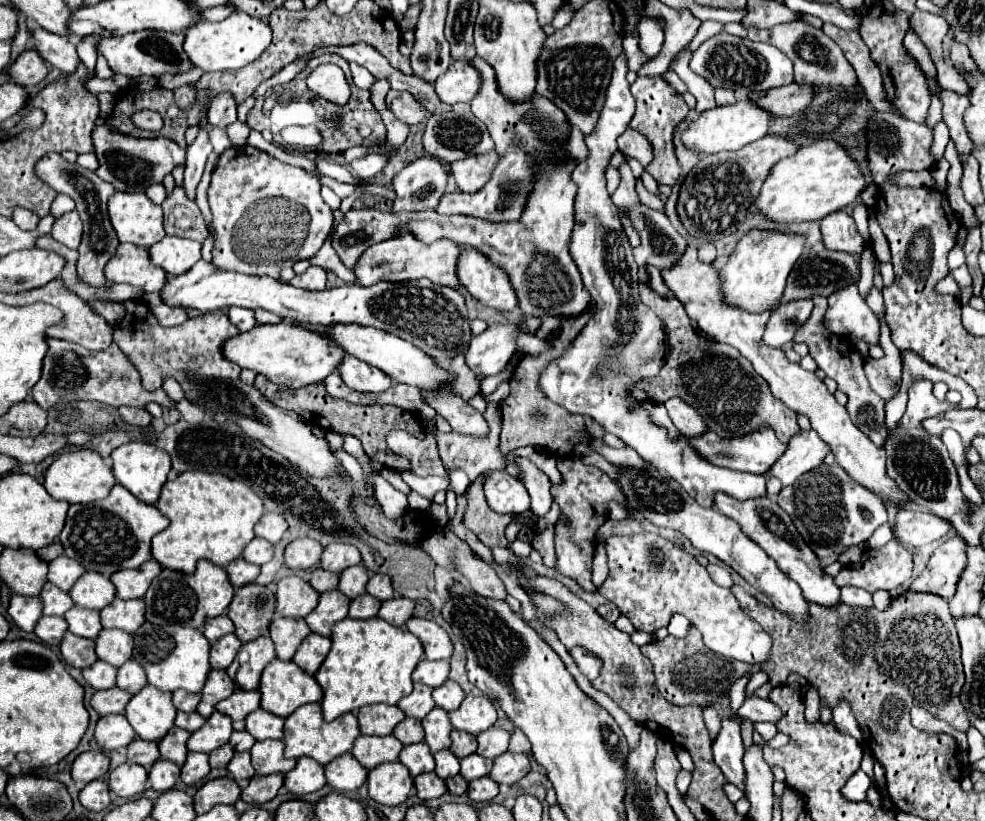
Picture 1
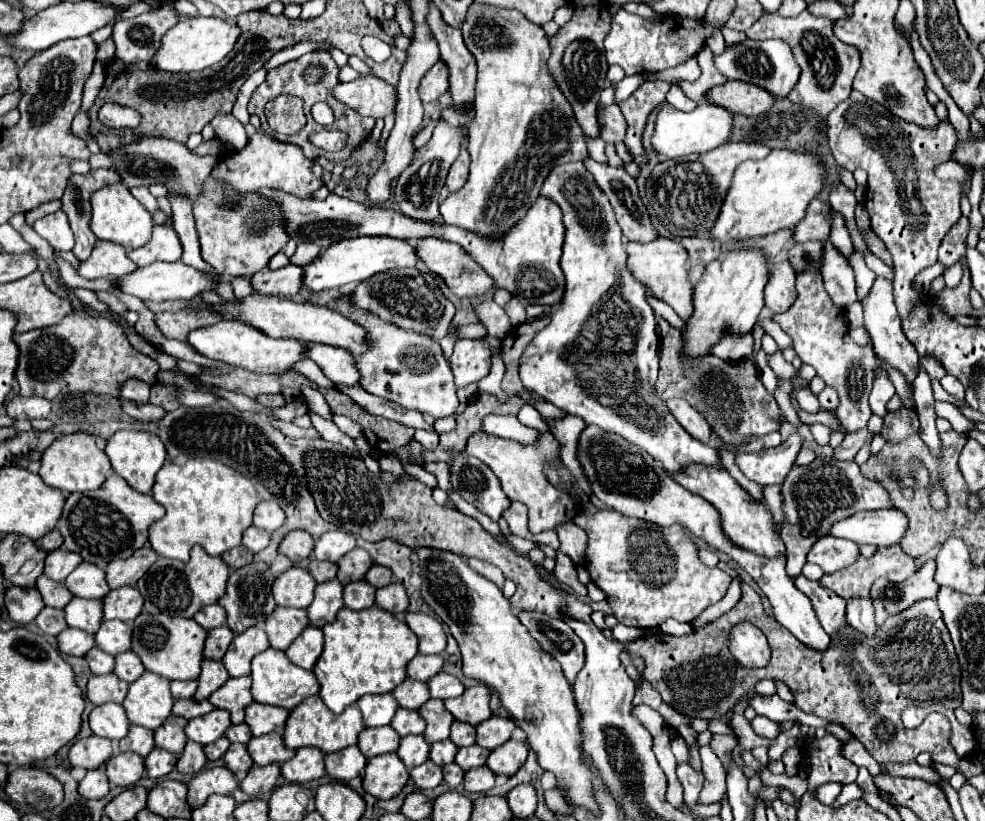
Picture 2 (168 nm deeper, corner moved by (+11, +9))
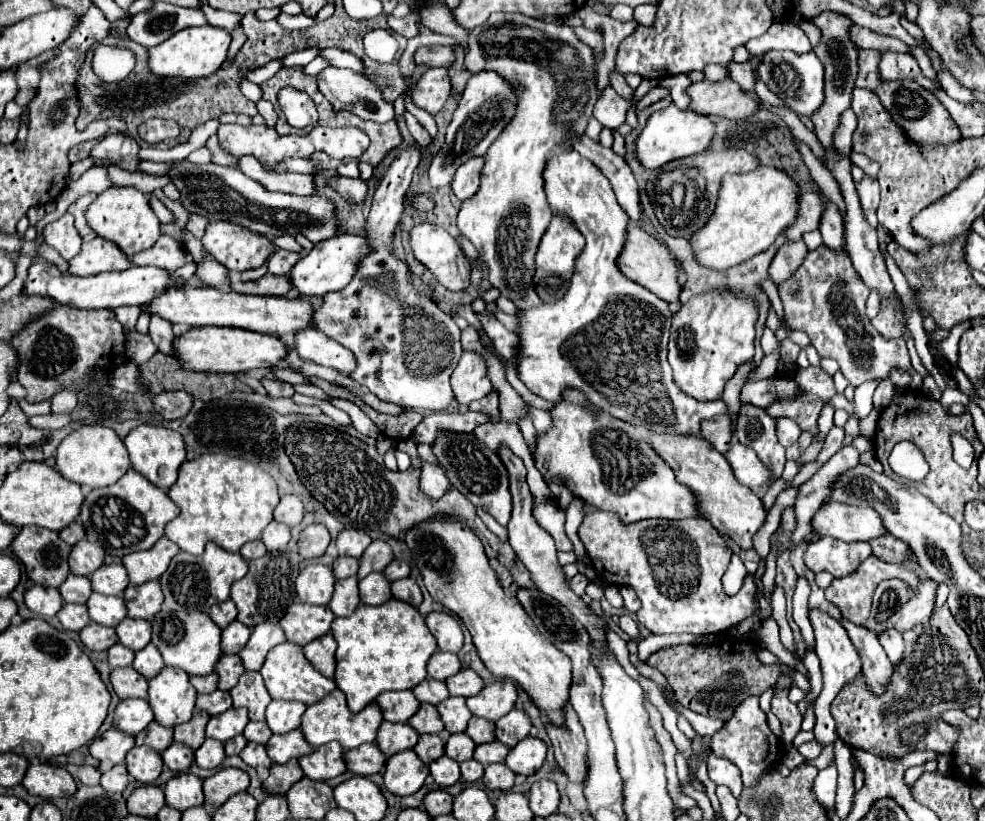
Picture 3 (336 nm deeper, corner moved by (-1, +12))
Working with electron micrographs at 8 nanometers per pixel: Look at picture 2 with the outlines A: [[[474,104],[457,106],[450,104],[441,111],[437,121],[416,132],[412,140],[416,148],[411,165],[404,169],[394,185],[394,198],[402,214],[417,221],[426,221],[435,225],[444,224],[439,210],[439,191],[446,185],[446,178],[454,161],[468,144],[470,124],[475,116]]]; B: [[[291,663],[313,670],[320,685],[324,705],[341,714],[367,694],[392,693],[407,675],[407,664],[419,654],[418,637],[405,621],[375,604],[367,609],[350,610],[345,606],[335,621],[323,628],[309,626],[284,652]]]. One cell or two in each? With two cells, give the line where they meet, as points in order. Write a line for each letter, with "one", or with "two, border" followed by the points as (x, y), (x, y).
A: two, border (436, 121), (429, 140), (416, 148)
B: two, border (322, 628), (323, 647), (314, 667), (311, 669)

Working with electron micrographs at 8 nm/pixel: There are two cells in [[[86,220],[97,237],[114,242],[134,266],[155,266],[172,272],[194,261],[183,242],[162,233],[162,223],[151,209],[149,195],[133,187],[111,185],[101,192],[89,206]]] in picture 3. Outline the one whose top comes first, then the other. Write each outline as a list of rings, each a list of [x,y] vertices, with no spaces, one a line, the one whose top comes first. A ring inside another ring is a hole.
[[[111,185],[101,192],[89,206],[86,220],[97,237],[114,242],[128,257],[151,248],[162,235],[162,223],[151,209],[149,195],[133,187]]]
[[[162,233],[151,248],[130,257],[134,266],[155,266],[172,272],[193,262],[190,249],[175,237]]]

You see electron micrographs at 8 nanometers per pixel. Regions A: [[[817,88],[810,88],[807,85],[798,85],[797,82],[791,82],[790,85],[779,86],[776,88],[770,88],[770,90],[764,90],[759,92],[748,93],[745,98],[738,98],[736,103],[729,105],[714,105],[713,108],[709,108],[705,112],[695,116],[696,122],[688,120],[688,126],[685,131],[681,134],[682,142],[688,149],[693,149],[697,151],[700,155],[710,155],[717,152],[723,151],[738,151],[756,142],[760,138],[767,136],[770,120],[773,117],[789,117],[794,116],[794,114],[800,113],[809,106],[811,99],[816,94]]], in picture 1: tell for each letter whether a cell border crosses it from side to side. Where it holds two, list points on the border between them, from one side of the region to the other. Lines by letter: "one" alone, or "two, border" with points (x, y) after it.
A: two, border (746, 97), (763, 109), (766, 109), (773, 116)

